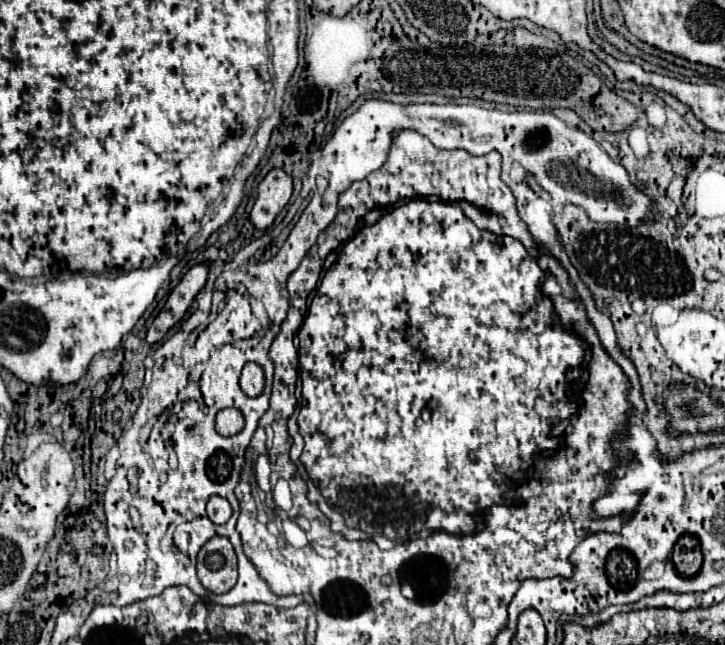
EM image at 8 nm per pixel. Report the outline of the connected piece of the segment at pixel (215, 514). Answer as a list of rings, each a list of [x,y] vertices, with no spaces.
[[[212,495],[206,503],[206,511],[208,511],[208,517],[218,523],[218,525],[224,525],[230,515],[232,515],[232,507],[230,503],[224,499],[224,497],[218,497],[218,495]]]

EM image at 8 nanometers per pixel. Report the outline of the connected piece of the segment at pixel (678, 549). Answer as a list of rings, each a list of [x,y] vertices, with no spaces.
[[[682,535],[674,545],[674,565],[680,575],[692,577],[702,567],[702,551],[700,541],[694,535]]]

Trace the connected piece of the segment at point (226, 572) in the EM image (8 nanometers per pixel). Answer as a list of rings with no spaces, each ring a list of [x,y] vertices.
[[[212,537],[198,553],[198,579],[210,593],[226,593],[236,585],[236,553],[228,537]]]

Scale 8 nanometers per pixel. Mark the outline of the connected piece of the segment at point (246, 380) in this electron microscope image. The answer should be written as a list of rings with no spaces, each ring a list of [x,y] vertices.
[[[246,363],[240,375],[240,389],[248,397],[258,397],[264,389],[264,371],[256,363]]]

